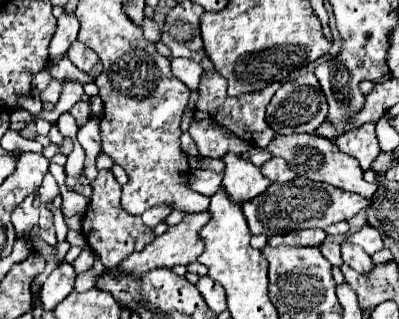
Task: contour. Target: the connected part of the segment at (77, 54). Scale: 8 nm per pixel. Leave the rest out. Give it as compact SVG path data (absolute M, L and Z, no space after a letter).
M76 41L72 43L72 47L68 49L68 57L70 61L84 73L88 73L90 77L98 77L100 71L102 71L102 63L98 59L98 55L90 49L90 47L84 47L84 43Z

